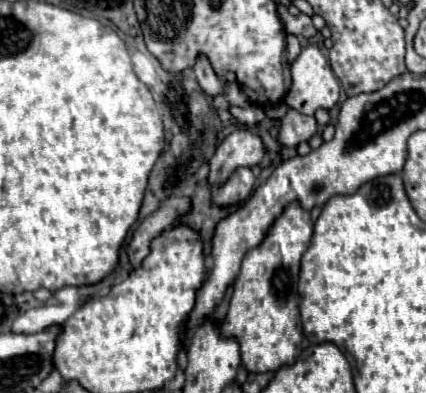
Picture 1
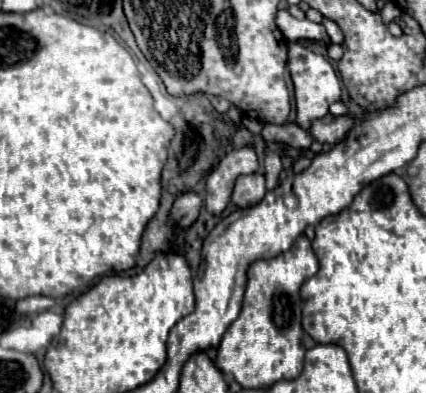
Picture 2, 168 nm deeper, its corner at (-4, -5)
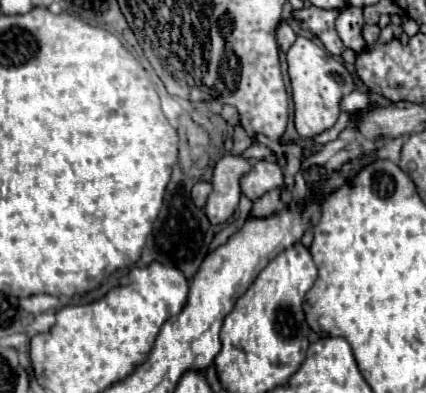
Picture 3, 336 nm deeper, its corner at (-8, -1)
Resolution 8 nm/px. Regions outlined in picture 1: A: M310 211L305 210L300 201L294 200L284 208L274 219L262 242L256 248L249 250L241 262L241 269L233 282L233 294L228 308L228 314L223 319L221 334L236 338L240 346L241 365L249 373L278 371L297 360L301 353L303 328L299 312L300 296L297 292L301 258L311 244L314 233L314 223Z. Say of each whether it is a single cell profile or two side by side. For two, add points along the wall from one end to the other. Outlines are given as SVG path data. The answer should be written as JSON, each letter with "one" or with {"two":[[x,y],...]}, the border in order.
{"A":"one"}

